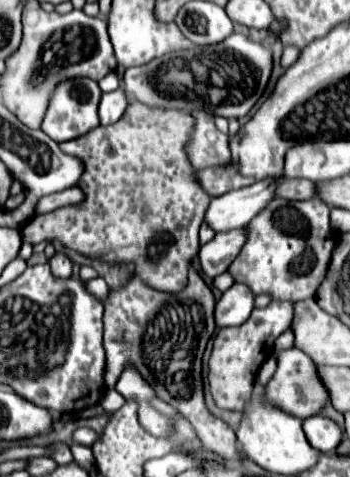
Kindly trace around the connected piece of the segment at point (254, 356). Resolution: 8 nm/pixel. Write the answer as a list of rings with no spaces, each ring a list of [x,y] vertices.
[[[271,301],[263,309],[255,309],[253,315],[239,327],[225,327],[217,333],[213,343],[213,353],[209,359],[209,385],[217,407],[241,411],[245,399],[249,399],[249,387],[253,385],[259,367],[265,359],[273,355],[275,339],[291,327],[293,303],[291,301]]]

